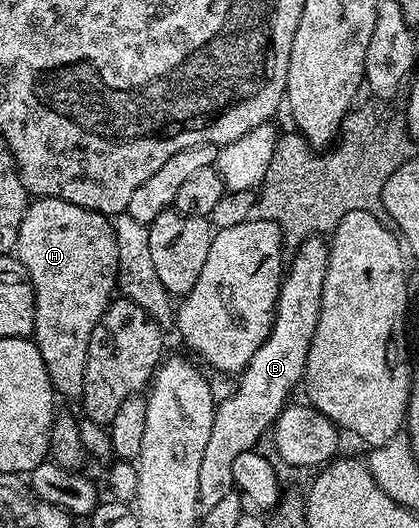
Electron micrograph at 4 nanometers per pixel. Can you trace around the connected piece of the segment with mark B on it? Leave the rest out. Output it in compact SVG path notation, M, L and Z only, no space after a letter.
M323 237L307 239L294 250L293 255L295 260L292 263L290 260L279 290L269 337L238 376L240 379L235 392L215 408L213 429L201 457L201 470L197 473L199 505L203 511L213 509L221 497L232 494L235 487L233 457L252 450L258 440L274 428L275 418L292 398L291 390L303 383L309 345L313 341L317 317L321 313L321 289L325 285L325 273L329 265L328 240Z

